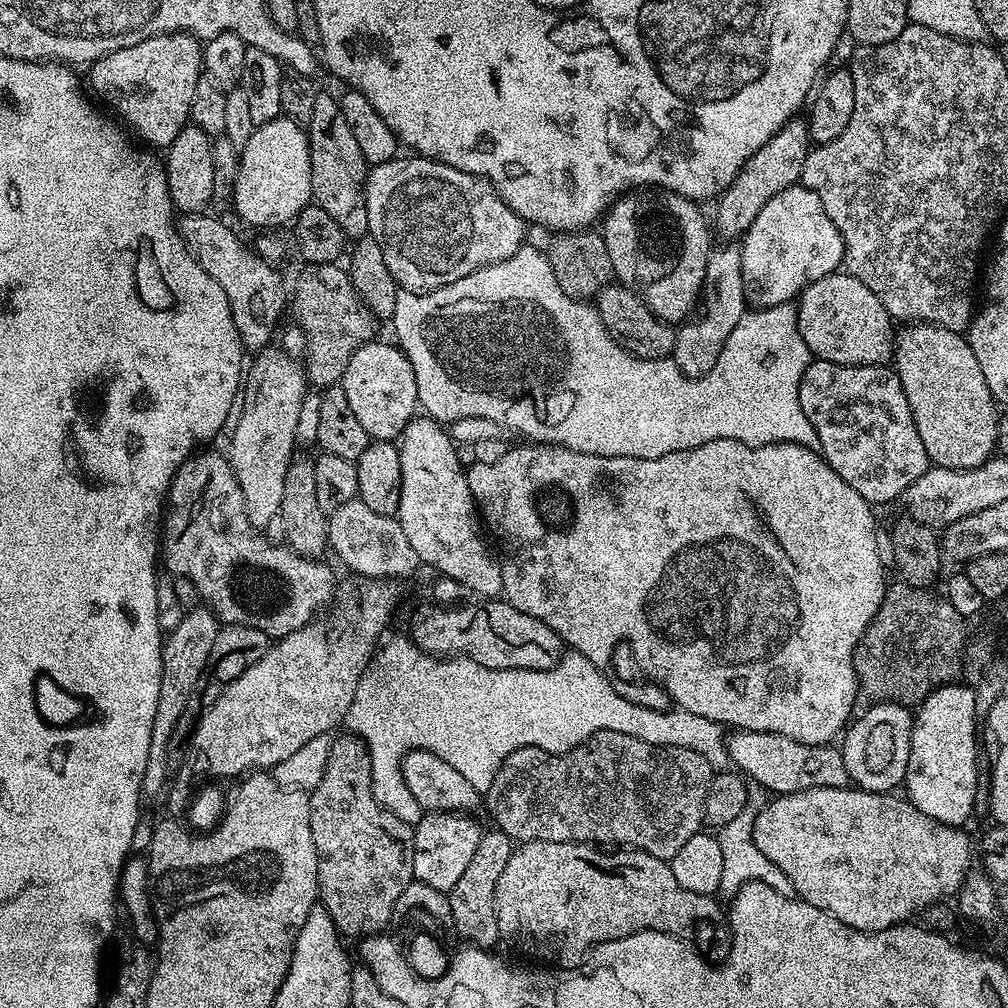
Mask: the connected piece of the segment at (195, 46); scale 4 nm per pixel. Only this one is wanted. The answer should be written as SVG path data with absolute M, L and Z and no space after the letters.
M159 32L157 36L146 38L142 42L138 42L134 46L126 46L122 50L112 52L108 56L102 56L99 60L91 65L92 84L100 92L109 92L108 100L149 140L151 147L156 150L167 150L174 142L174 138L178 138L180 129L189 123L192 114L192 103L194 102L194 90L198 86L198 82L202 78L202 44L197 40L191 32Z

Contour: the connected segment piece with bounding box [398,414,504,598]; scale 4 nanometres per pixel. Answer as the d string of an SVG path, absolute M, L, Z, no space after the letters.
M420 414L404 427L398 447L402 470L398 519L402 530L406 530L406 538L410 541L410 546L414 546L420 561L425 565L433 564L440 571L441 577L463 584L469 593L477 592L478 595L484 596L480 598L499 597L504 586L500 577L501 565L498 560L496 564L495 558L488 553L488 548L484 545L479 530L476 529L478 516L474 511L474 501L470 494L466 468L460 463L456 453L457 445L452 437L436 420Z

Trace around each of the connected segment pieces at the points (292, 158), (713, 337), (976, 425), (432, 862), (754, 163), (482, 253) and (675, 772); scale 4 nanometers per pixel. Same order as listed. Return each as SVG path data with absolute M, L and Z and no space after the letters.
M277 118L257 127L255 134L239 149L240 175L236 178L236 188L232 192L234 209L248 224L284 224L305 208L312 200L310 186L310 150L307 131L296 121Z
M739 247L724 248L721 252L716 250L709 255L699 312L700 316L693 315L676 328L676 345L671 355L671 359L689 378L705 376L712 369L714 362L718 362L718 354L722 354L722 346L726 346L726 338L730 338L734 326L738 326L738 322L746 315Z
M923 322L913 323L904 333L899 333L898 339L895 341L894 371L899 376L904 393L906 394L906 402L910 402L910 414L914 418L914 426L918 426L918 438L922 438L922 446L926 446L926 454L929 461L933 465L940 465L943 468L978 468L985 464L987 460L993 459L994 453L997 451L996 446L996 429L998 427L998 409L997 401L994 399L992 392L986 386L986 378L982 378L982 366L978 362L978 358L974 358L974 350L968 345L967 339L961 333L951 332L945 328L940 328L936 324L925 324Z
M435 810L421 815L420 821L414 826L414 870L412 871L413 877L419 883L432 886L434 890L447 894L452 891L454 882L458 882L458 878L462 878L462 873L466 871L466 865L470 863L474 850L478 850L478 842L482 835L482 828L479 828L468 816L471 815L465 814L463 811L438 812Z
M793 118L784 127L779 128L741 166L739 174L719 197L720 205L716 208L716 224L714 220L715 231L717 233L720 231L724 236L743 237L754 222L754 218L758 218L762 206L766 206L766 202L770 202L770 198L774 198L774 194L800 184L804 159L808 157L809 151L808 125L803 119Z
M416 154L411 158L413 160L397 158L385 164L375 165L369 171L368 178L364 182L364 201L366 202L369 233L378 232L378 228L380 228L380 210L382 210L382 204L388 196L390 186L398 186L400 182L408 180L410 176L418 176L418 174L422 174L422 176L440 176L440 178L450 180L452 184L458 184L458 190L462 195L465 198L470 198L470 214L468 215L470 252L456 252L456 266L450 266L450 268L442 266L442 270L438 270L438 274L424 272L424 270L422 272L420 270L395 272L394 274L394 270L390 270L390 274L396 279L396 283L401 289L418 293L432 292L436 288L458 282L458 278L466 278L466 274L478 271L485 264L513 256L522 247L525 243L525 221L517 216L515 210L496 193L491 184L481 180L479 176L469 176L468 173L462 172L458 168L451 168L449 164L441 164L438 160L429 160L427 156Z
M602 730L568 752L547 752L533 747L514 750L502 762L486 796L492 799L492 808L496 811L495 827L514 842L541 840L627 846L670 862L705 823L706 790L713 775L713 765L694 750L651 744L618 730Z

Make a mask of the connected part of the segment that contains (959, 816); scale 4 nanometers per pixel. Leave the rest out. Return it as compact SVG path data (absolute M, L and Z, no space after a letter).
M963 683L947 684L945 688L930 693L923 704L919 705L912 726L912 745L908 769L904 775L903 787L908 788L907 799L922 814L926 814L937 824L963 825L964 819L972 815L976 787L976 702L978 696L970 687L963 688Z

